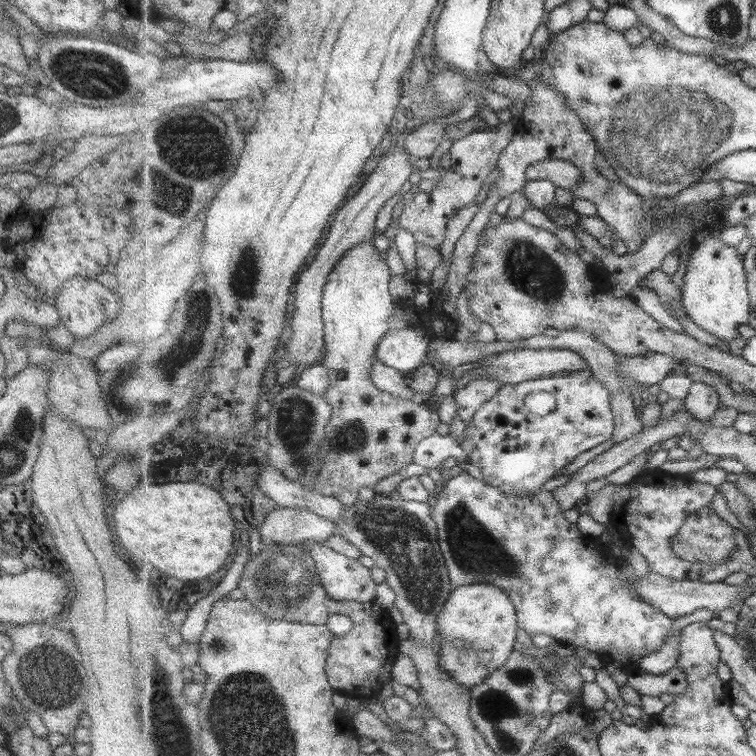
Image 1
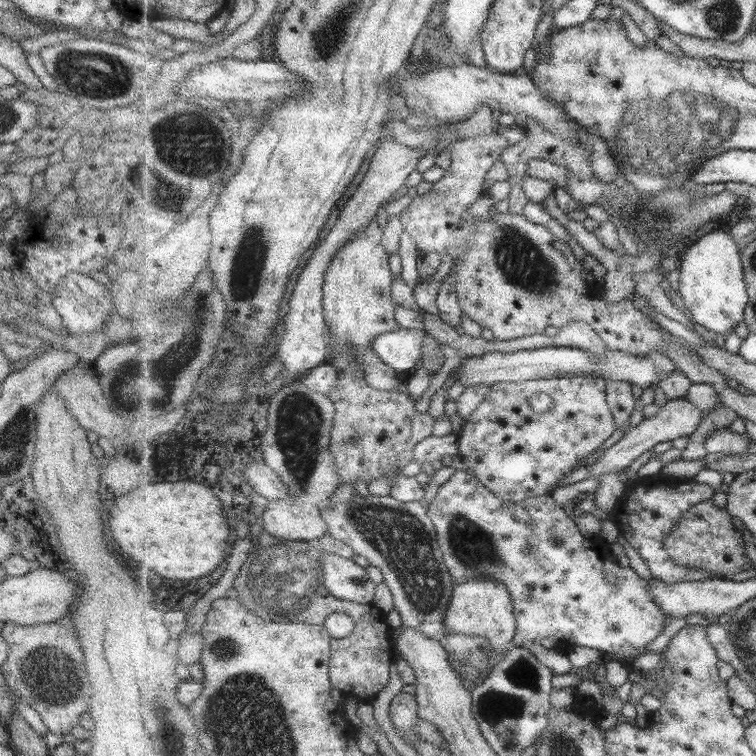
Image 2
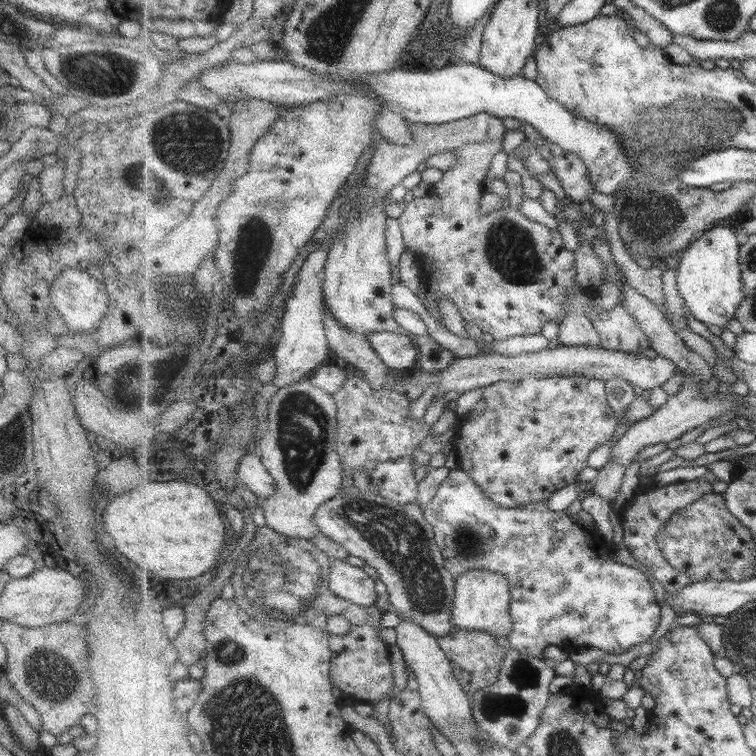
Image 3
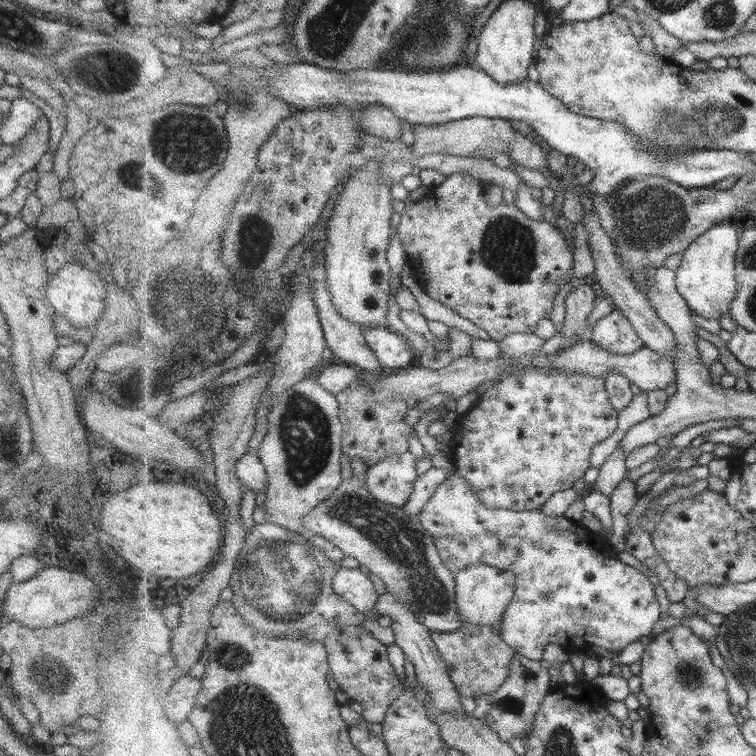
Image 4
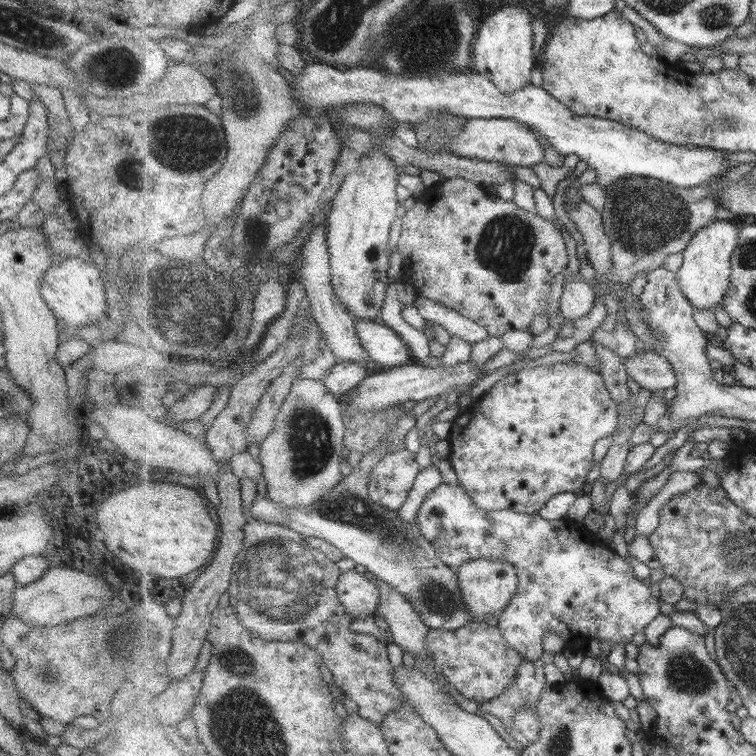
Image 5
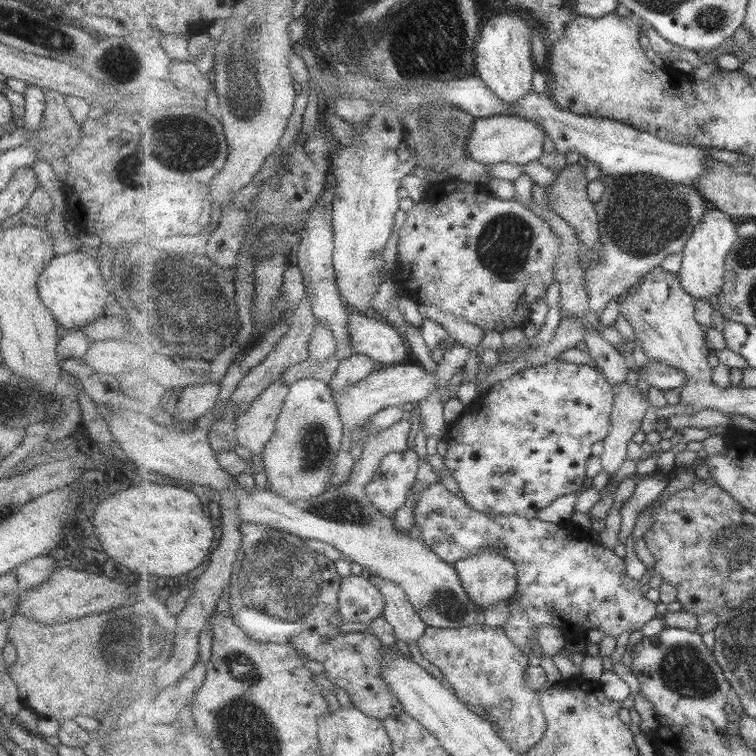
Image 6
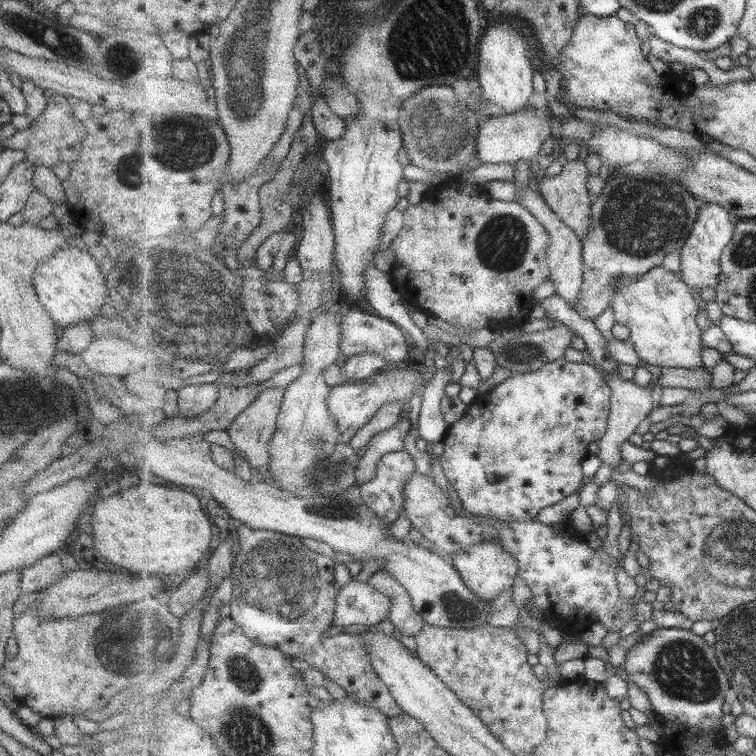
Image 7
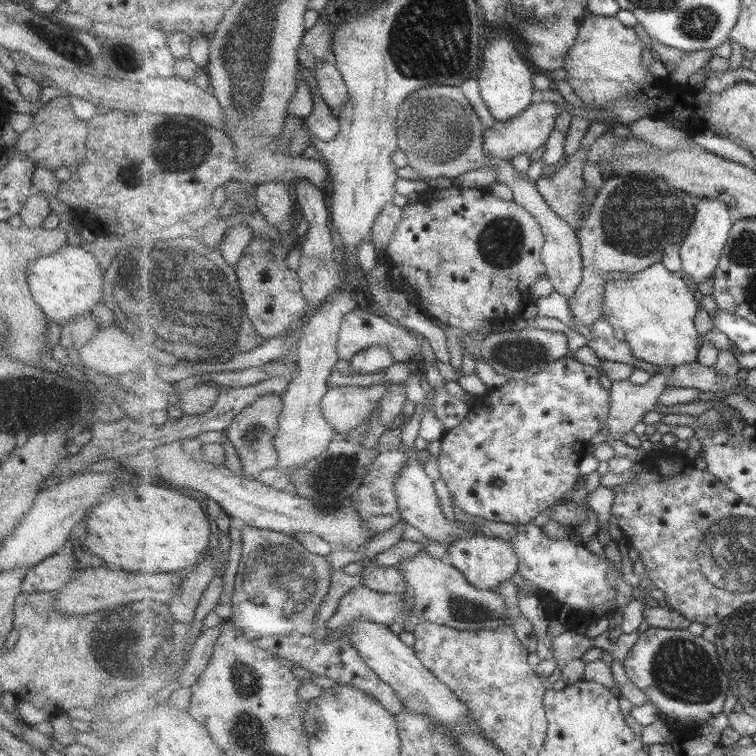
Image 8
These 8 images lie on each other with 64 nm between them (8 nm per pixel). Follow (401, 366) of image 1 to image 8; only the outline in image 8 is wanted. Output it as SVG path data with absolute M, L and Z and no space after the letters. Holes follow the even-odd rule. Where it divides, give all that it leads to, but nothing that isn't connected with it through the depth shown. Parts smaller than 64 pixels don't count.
M357 308L345 316L340 340L338 341L338 354L340 355L340 359L351 362L358 353L369 348L386 347L391 352L396 363L405 363L413 358L415 354L420 353L422 355L423 348L421 348L420 343L411 332L399 327L389 318L385 320L384 317L375 316L375 314Z

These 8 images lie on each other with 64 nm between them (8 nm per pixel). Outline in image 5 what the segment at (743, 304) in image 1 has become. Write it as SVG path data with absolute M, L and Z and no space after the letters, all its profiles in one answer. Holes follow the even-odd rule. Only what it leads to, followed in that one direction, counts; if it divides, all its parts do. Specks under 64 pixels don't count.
M729 217L711 222L707 228L701 228L691 238L684 250L684 263L678 272L678 281L683 294L691 304L701 310L713 311L715 306L723 305L723 298L731 286L731 254L740 241L740 228L730 224Z

